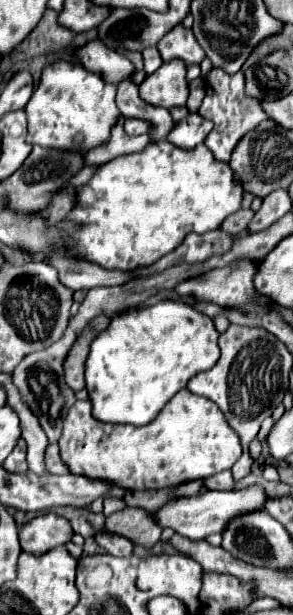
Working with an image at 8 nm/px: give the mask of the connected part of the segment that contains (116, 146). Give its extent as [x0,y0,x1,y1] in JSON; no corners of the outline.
[85,116,153,164]

